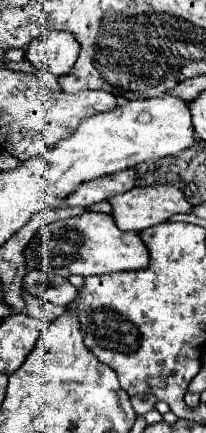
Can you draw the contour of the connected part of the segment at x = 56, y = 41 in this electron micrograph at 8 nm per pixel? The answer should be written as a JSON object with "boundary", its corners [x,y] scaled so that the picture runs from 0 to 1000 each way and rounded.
{"boundary":[[[257,69],[180,92],[160,92],[121,120],[121,134],[209,166],[248,166],[267,176],[335,171],[383,134],[393,106],[345,74]]]}

